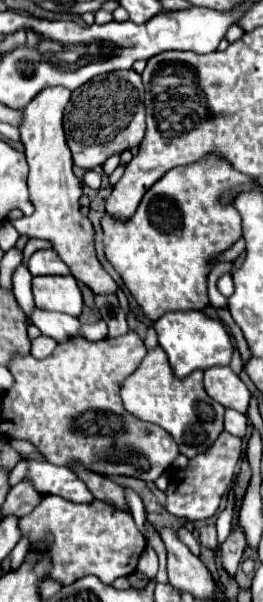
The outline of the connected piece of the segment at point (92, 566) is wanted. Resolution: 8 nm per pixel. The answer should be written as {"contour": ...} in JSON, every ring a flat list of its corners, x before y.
{"contour":[[45,496,31,514,19,520,19,530,21,536,29,540,29,552,37,550,37,546,51,536,49,546,43,550,53,564,47,578,61,586,69,586,89,574,97,576,103,584,111,584,119,576,133,574,137,560,145,550,145,540,135,526,133,516,129,512,119,512,101,500,95,500,93,504,73,504,65,498]]}

